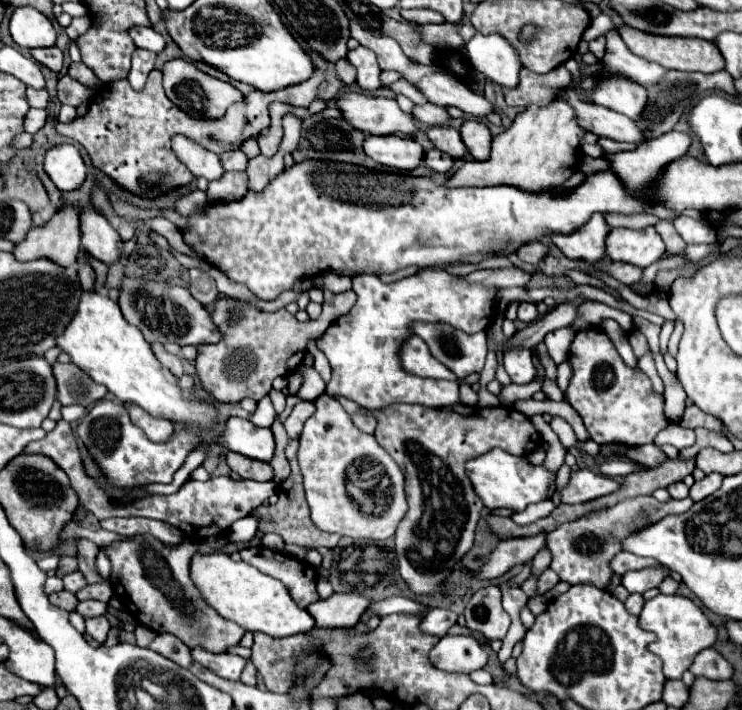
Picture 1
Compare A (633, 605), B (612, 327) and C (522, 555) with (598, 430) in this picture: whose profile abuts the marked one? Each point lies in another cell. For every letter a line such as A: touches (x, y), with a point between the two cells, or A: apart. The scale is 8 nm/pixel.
A: apart
B: touches (616, 348)
C: apart

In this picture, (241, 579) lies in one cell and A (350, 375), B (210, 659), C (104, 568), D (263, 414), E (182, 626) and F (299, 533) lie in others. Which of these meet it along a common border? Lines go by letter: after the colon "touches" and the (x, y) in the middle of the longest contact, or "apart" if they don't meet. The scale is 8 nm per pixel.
A: apart
B: apart
C: apart
D: apart
E: touches (206, 602)
F: apart

